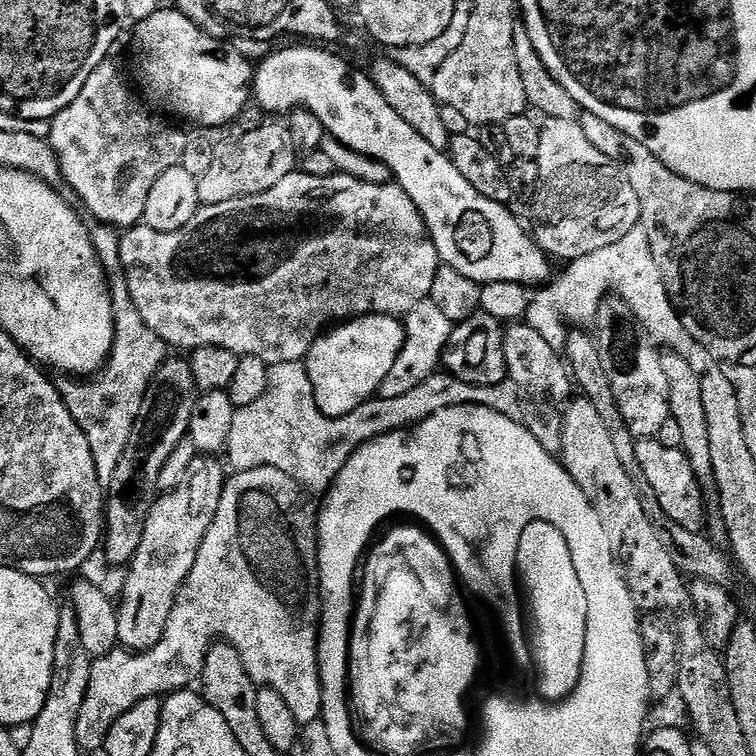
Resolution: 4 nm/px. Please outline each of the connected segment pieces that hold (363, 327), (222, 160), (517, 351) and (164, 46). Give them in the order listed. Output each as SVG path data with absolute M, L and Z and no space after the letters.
M375 314L349 318L317 336L306 357L306 367L318 410L327 416L345 416L373 399L403 345L403 323L394 316Z
M266 122L258 130L240 132L233 140L217 143L214 150L214 163L210 170L197 179L198 198L201 205L234 202L238 198L250 198L278 186L282 178L297 171L298 153L294 138L290 138L287 123L272 124Z
M527 322L513 323L505 331L504 357L508 367L507 379L520 392L524 427L534 434L534 438L538 438L538 442L542 442L545 450L559 453L564 429L562 406L567 405L574 396L574 381L567 363L561 353L552 348L550 342L546 342L546 338L542 338L542 334L538 334Z
M168 6L161 7L160 11L150 14L150 18L139 21L135 28L136 37L132 40L132 52L136 55L137 81L135 80L135 83L138 88L140 83L139 91L153 105L161 104L165 108L163 111L169 117L177 116L172 118L177 121L189 120L190 123L196 124L192 126L213 130L212 128L220 128L223 124L231 125L240 112L249 106L250 97L253 95L254 64L253 61L248 61L238 49L231 48L231 43L206 34L198 26L194 26L190 18L186 18L181 12Z

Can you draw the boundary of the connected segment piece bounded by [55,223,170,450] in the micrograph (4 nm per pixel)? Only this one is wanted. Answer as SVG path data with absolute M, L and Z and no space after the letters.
M97 223L95 227L91 229L91 234L97 252L104 258L112 256L112 264L110 260L106 268L108 288L112 291L112 314L116 323L112 352L95 378L60 378L55 381L55 386L74 422L78 422L80 428L84 424L92 428L90 434L86 434L90 442L96 440L98 444L112 448L116 444L116 448L124 450L140 417L146 390L152 384L154 374L158 374L164 361L169 359L170 349L165 340L158 338L158 334L154 334L154 330L142 322L142 314L138 314L138 308L130 298L130 286L126 282L120 253L121 233L111 224Z

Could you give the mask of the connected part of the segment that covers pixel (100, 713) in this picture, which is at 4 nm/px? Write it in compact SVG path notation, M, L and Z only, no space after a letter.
M263 467L236 472L227 477L224 493L218 502L218 514L214 514L214 522L202 538L198 558L194 558L194 568L180 587L174 610L170 610L170 618L160 641L146 652L113 650L93 659L89 689L86 690L77 722L76 742L85 753L92 752L95 748L96 751L103 749L110 726L114 726L118 717L126 714L126 710L130 710L130 706L134 706L142 698L163 697L170 692L191 689L200 679L210 645L216 641L227 642L234 650L238 650L242 666L246 666L246 674L250 674L257 686L278 690L278 694L282 694L282 699L286 701L286 706L290 706L299 724L303 726L321 719L320 711L324 708L326 684L320 678L320 659L314 643L310 641L310 636L304 634L297 623L291 620L283 604L261 588L260 584L256 584L256 580L252 580L248 564L244 564L244 560L240 560L240 552L236 552L236 500L240 500L240 492L244 492L244 488L272 489L274 477L278 473L278 470Z

